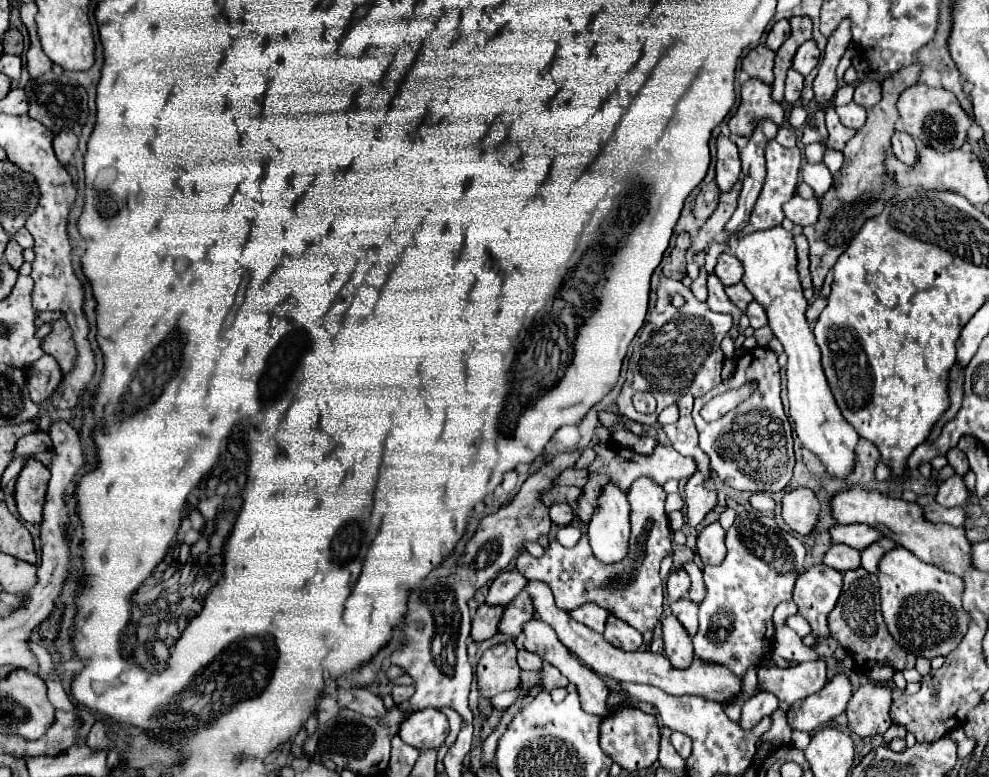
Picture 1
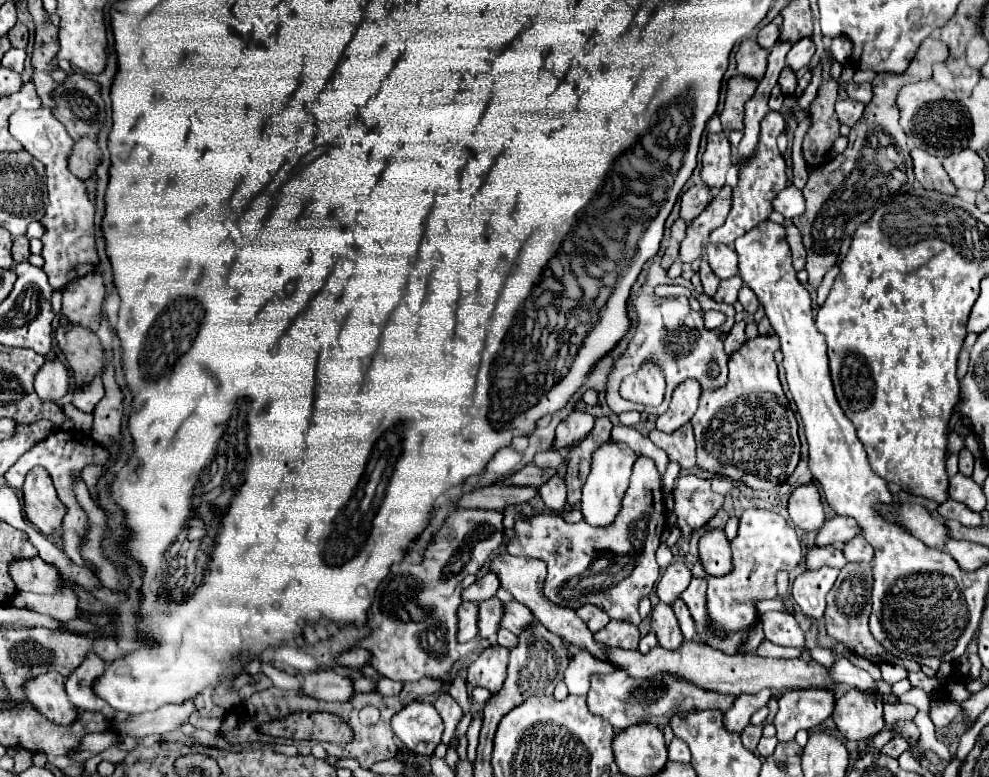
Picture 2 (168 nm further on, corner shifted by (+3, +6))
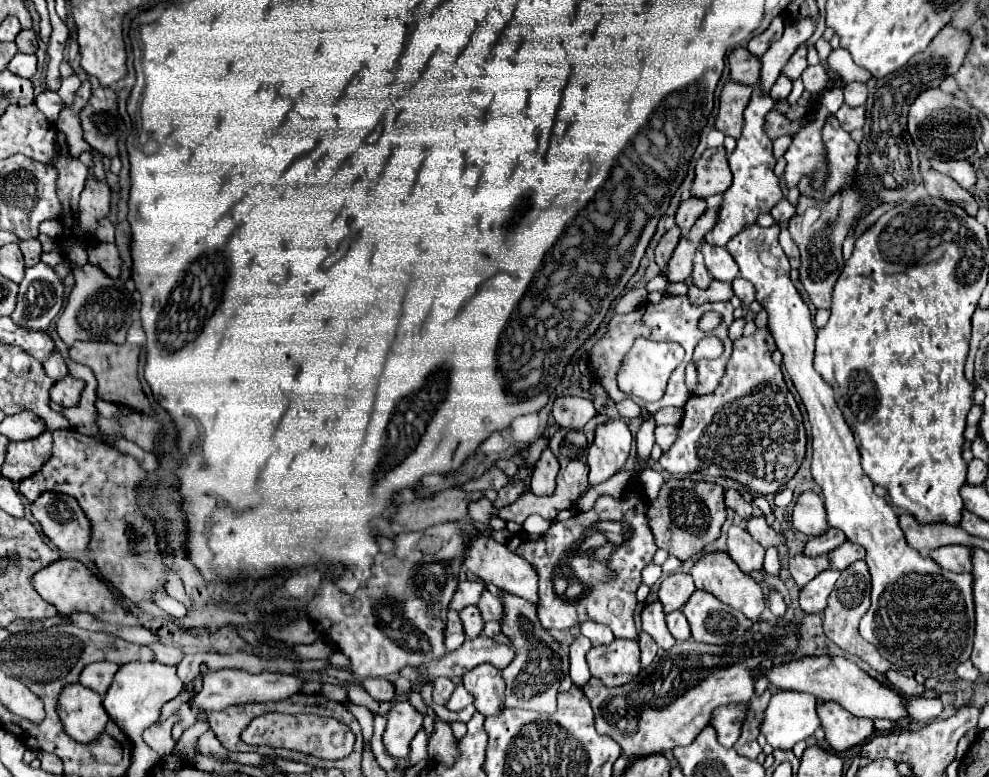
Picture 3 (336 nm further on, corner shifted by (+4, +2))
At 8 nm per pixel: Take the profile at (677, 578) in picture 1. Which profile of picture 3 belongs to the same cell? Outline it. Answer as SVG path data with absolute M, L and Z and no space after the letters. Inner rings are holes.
M688 573L668 575L662 581L660 591L658 591L658 597L660 597L662 605L664 605L664 613L680 609L690 599L690 595L694 591L696 591L696 587L694 587L694 581L692 581L692 577Z

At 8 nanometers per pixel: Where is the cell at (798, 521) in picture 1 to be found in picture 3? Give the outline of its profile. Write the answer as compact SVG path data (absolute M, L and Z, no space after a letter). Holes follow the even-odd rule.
M804 491L792 509L792 525L808 537L822 535L828 529L822 497L814 491Z

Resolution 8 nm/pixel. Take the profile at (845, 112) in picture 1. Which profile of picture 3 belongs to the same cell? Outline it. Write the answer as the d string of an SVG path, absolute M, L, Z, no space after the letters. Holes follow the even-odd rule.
M842 105L838 111L836 111L836 117L840 121L840 125L850 133L854 129L862 129L864 125L864 107L850 107L850 105Z

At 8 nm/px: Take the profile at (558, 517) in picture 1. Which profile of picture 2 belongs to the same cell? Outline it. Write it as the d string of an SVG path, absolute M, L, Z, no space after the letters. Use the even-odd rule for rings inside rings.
M553 475L547 483L539 487L539 495L545 501L545 505L553 511L563 511L565 509L565 481L561 475Z

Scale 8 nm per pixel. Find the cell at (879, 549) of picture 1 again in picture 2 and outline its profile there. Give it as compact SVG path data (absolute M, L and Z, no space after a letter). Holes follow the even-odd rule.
M857 535L843 545L843 555L847 561L871 561L873 547L861 535Z

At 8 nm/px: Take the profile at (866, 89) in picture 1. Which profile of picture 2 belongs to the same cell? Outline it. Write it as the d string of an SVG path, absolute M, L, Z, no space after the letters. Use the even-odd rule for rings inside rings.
M849 81L847 83L847 95L855 101L861 101L861 103L869 103L871 97L873 97L873 89L871 89L871 83L855 83L855 81Z

